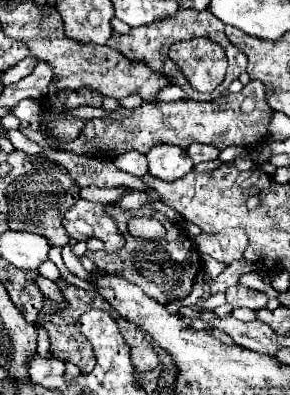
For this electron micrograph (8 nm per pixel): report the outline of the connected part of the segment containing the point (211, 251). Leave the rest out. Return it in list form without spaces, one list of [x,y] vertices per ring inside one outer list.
[[[225,229],[215,235],[201,233],[197,237],[191,237],[191,241],[195,243],[199,253],[207,253],[207,255],[215,257],[217,261],[229,265],[229,263],[241,259],[245,245],[247,245],[247,235],[241,229]]]

